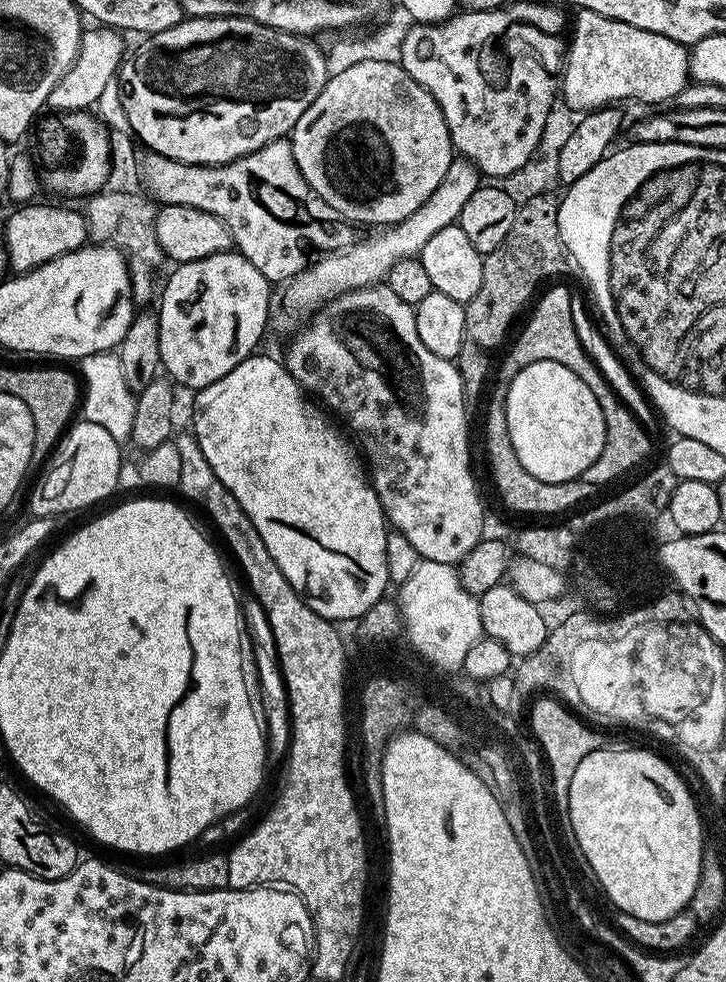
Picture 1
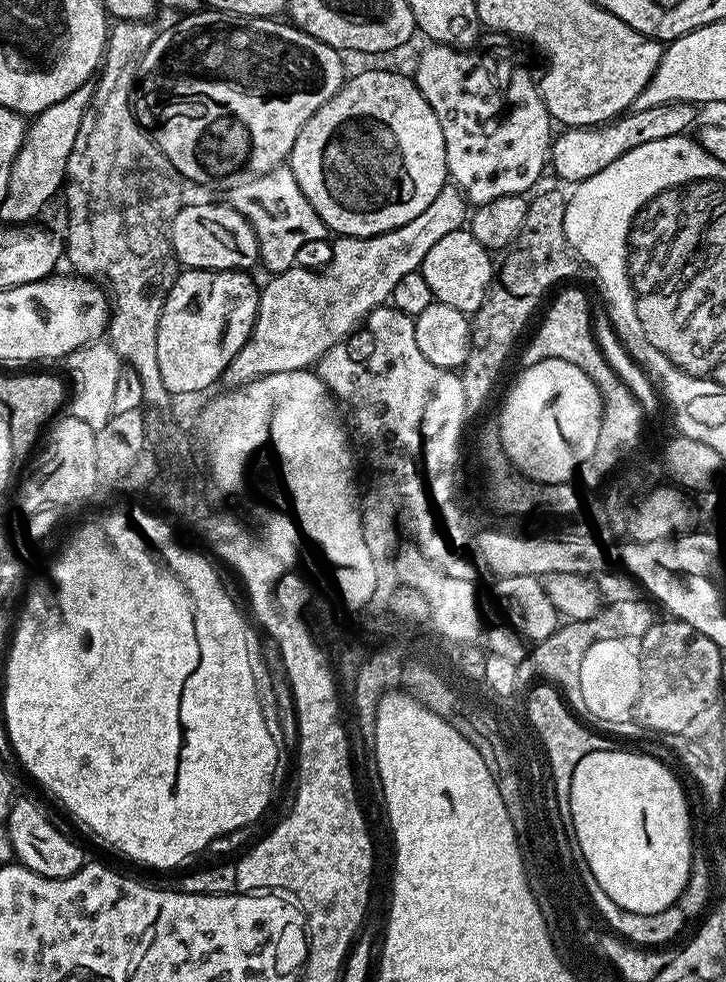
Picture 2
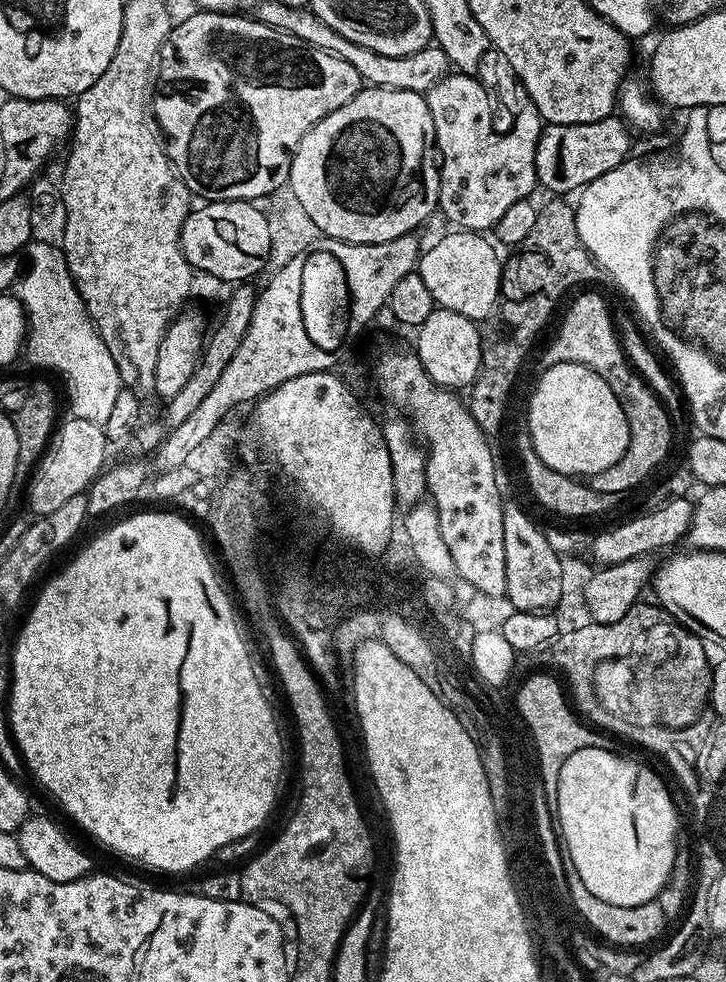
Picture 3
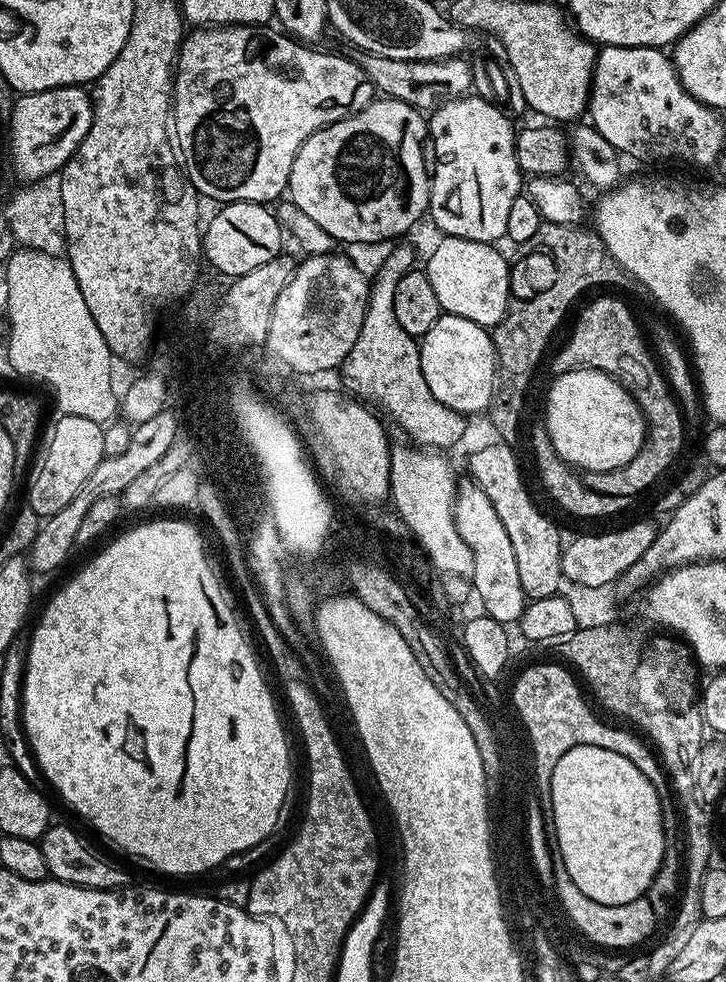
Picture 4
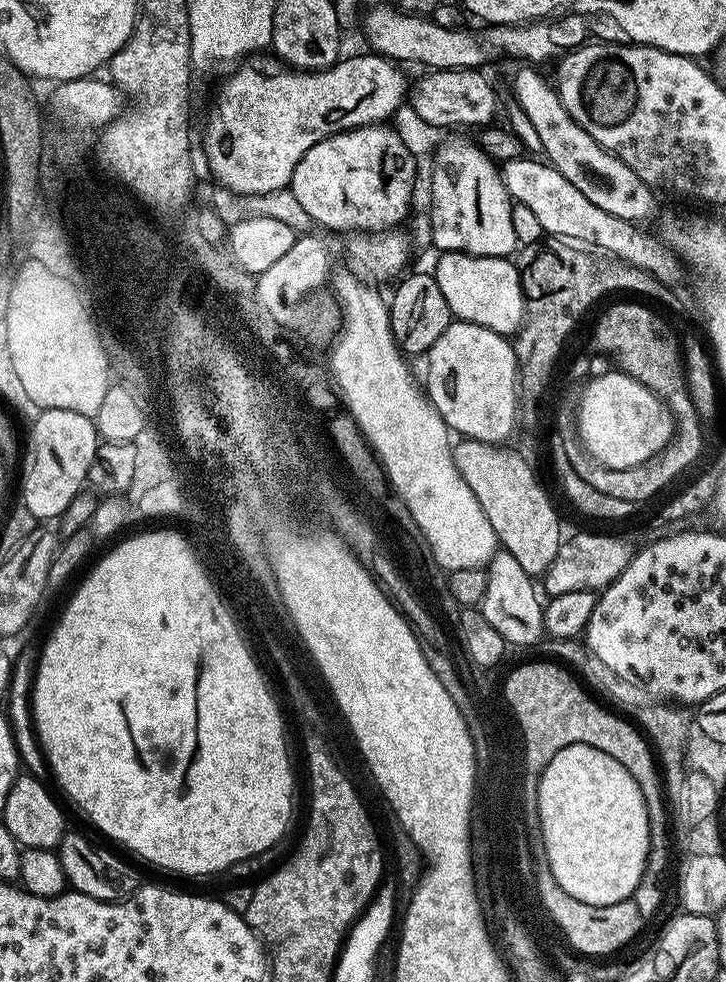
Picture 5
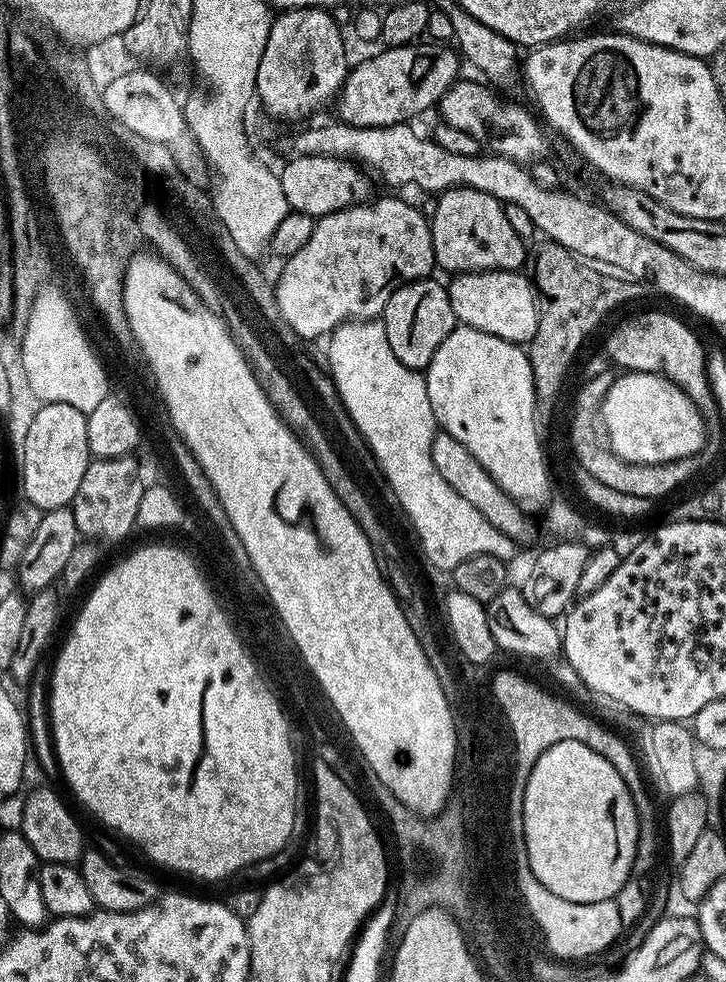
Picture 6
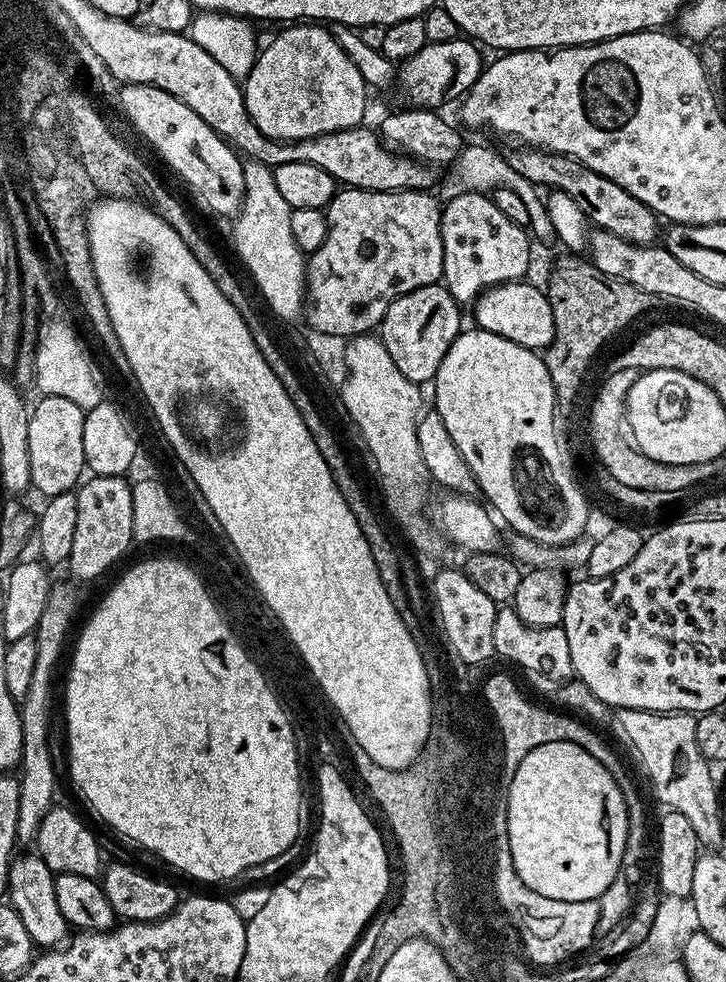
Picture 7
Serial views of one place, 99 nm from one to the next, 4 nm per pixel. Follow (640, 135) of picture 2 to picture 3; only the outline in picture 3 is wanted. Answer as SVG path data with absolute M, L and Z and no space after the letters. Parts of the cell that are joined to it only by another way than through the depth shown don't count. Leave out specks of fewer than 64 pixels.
M616 114L585 124L548 124L540 133L534 154L537 185L545 188L548 194L579 193L590 182L594 182L594 178L602 178L602 174L629 159L632 136L633 129Z

